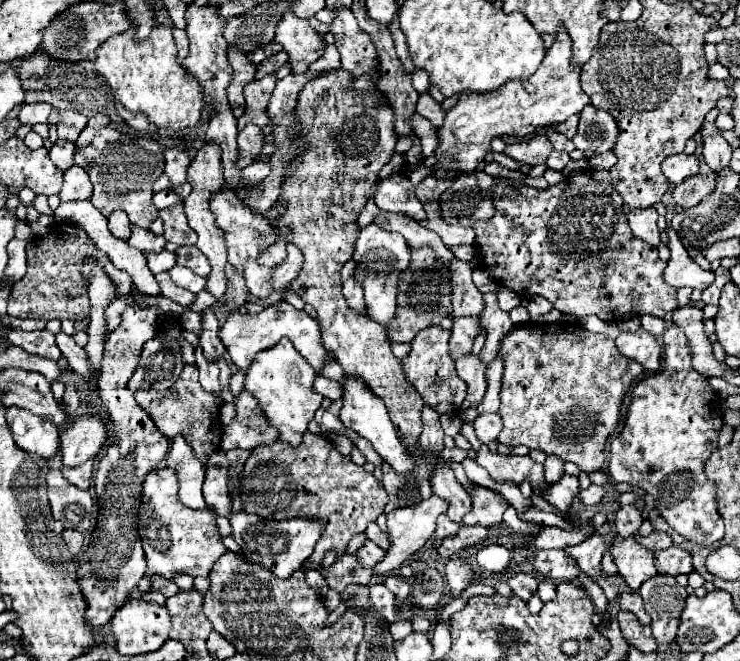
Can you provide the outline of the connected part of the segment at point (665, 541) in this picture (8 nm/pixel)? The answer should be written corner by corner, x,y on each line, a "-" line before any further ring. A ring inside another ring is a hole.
651,533
651,535
647,535
647,537
637,537
637,535
635,535
635,539
637,539
643,547
649,547
649,549
653,549
653,551
665,549
665,547
673,545
671,537
665,535
665,533

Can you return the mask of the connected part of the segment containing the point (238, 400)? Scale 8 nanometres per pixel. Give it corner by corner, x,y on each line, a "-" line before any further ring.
243,389
233,401
237,415
231,425
223,427
221,449
253,449
259,443
273,443
277,441
277,431
261,417
261,409
257,409
257,401
249,397

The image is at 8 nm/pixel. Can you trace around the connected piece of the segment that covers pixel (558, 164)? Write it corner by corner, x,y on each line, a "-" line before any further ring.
551,151
549,159
547,159
547,167
555,169
555,171
563,171
569,161
571,159
569,159
569,155
565,151

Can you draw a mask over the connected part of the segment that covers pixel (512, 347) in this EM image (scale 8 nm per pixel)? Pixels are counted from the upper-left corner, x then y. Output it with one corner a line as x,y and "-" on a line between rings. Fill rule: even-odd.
523,323
513,325
509,333
499,341
499,357
503,359
503,387
501,387
501,415
503,429
499,433
499,443
505,445
525,445
529,449
545,451
563,461
571,461
581,467
581,471
599,471
605,463
605,445
611,433
615,433
619,423
619,407
623,397
629,393
631,385
643,373
641,365
629,361
619,353
615,341
591,333
577,323

